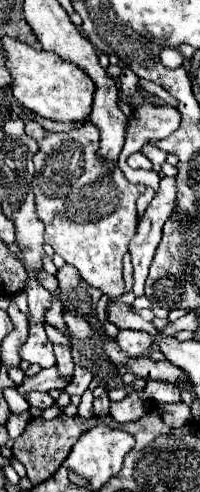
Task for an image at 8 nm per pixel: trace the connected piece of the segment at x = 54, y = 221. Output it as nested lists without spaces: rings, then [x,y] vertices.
[[[30,120],[26,122],[26,134],[38,140],[34,198],[36,216],[46,226],[46,242],[68,264],[76,266],[90,286],[100,288],[110,298],[122,296],[122,258],[128,252],[130,238],[136,234],[136,200],[146,186],[128,182],[116,162],[100,158],[100,132],[90,120],[70,132],[48,132]]]

